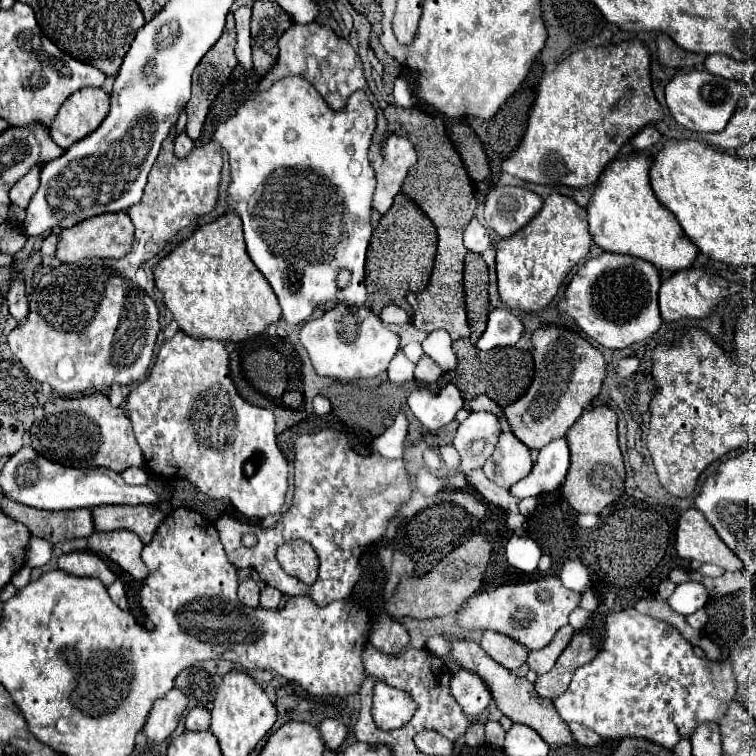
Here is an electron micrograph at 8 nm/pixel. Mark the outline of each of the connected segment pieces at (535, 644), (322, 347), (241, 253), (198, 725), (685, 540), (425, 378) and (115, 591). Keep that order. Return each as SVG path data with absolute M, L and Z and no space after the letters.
M548 576L526 584L490 588L468 598L458 612L458 622L466 630L496 630L506 634L530 650L544 648L554 634L568 624L568 614L580 604L580 594L562 586L560 578Z
M334 306L320 318L306 322L300 330L300 342L304 344L316 374L346 382L376 378L386 372L390 360L400 350L400 338L382 324L376 314L356 306Z
M234 212L200 226L164 256L154 266L154 284L164 294L164 304L180 330L194 338L240 342L282 316L276 294L248 258L242 222Z
M192 708L186 716L186 730L208 730L210 714L204 708Z
M690 508L680 516L678 532L676 532L676 552L680 558L698 560L698 562L710 562L718 564L724 570L738 572L744 568L744 562L716 538L716 530L708 526L708 520L700 510Z
M422 356L414 368L414 376L418 382L424 382L424 384L434 384L440 376L444 374L444 370L430 358L430 356Z
M116 580L110 588L108 588L108 594L110 598L122 608L122 610L128 610L128 602L126 602L126 594L124 594L124 586L120 580Z

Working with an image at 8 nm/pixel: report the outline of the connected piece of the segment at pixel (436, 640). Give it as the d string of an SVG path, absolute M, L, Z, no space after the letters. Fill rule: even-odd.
M432 636L426 644L426 648L436 654L436 656L442 656L442 654L448 654L448 642L442 638L442 636Z

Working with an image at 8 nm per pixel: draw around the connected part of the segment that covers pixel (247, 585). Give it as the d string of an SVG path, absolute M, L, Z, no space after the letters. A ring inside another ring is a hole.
M246 578L244 582L240 582L240 586L238 586L238 598L240 598L240 602L244 606L258 608L260 606L258 594L260 594L260 588L258 588L258 584L252 578Z

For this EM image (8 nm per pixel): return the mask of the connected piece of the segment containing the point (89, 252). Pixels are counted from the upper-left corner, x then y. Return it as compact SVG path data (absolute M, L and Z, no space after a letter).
M126 212L100 214L96 218L88 218L68 230L58 232L56 258L62 264L72 264L72 262L78 262L84 258L94 258L94 256L96 258L122 258L132 248L132 234L134 234L134 226Z

